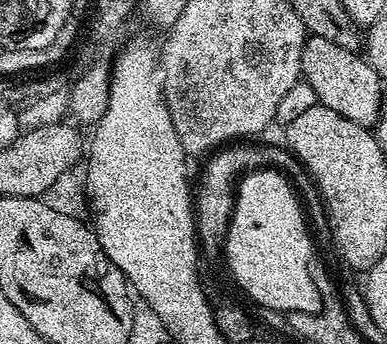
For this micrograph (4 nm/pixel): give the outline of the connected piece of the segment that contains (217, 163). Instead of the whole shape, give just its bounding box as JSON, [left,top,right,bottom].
[193,142,332,257]

